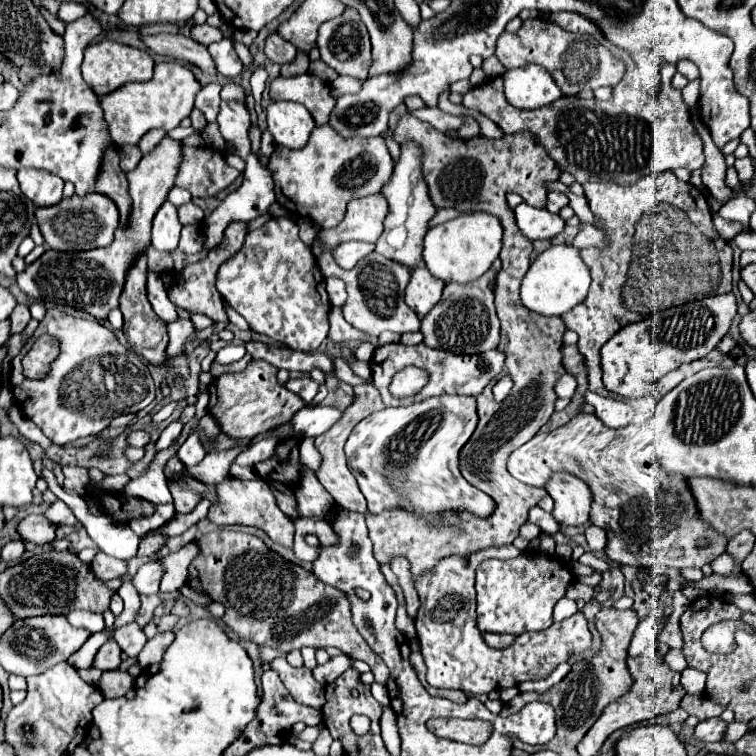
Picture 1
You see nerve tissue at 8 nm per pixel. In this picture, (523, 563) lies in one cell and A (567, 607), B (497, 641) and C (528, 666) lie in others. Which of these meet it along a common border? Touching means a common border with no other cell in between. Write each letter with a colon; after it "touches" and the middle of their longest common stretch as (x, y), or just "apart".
A: touches (553, 608)
B: touches (499, 633)
C: touches (474, 585)

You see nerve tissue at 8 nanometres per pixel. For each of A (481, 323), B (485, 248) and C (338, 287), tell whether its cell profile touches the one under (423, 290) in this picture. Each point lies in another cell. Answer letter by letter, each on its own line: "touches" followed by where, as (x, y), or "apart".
A: touches (435, 303)
B: touches (432, 274)
C: apart

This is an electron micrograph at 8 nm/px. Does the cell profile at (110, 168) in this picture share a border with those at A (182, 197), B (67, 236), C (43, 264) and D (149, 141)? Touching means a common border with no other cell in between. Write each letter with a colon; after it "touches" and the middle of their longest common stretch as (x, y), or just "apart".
A: apart
B: touches (112, 201)
C: touches (131, 201)
D: apart

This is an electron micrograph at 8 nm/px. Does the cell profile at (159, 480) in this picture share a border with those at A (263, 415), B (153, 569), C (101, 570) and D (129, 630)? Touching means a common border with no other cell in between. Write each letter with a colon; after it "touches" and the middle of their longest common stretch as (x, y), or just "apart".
A: touches (208, 401)
B: apart
C: apart
D: apart

